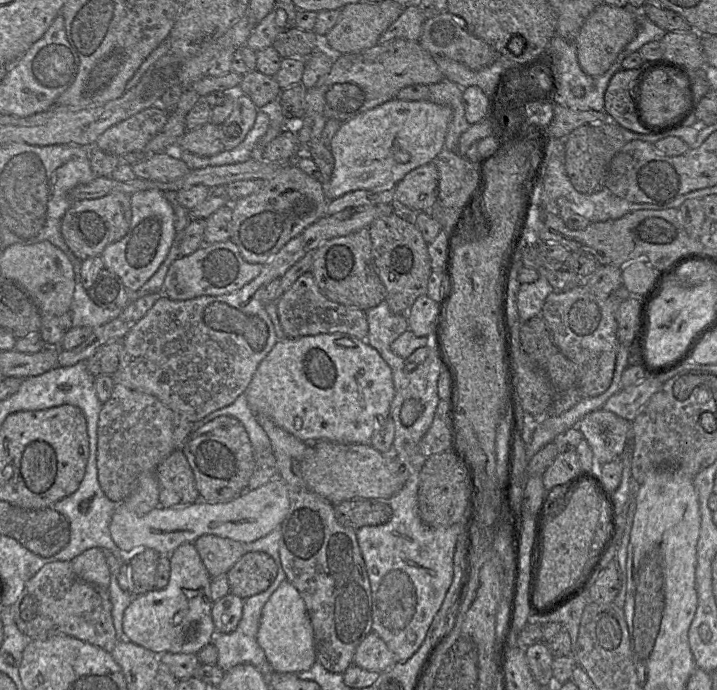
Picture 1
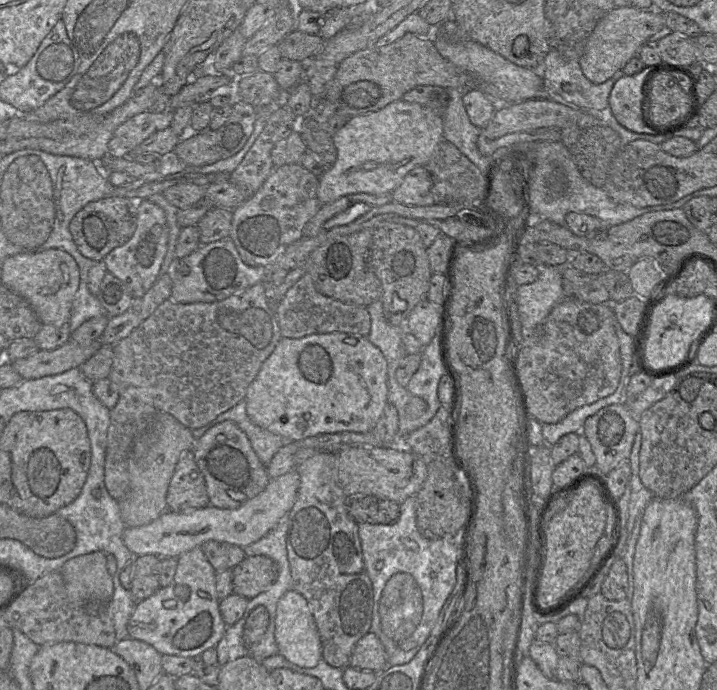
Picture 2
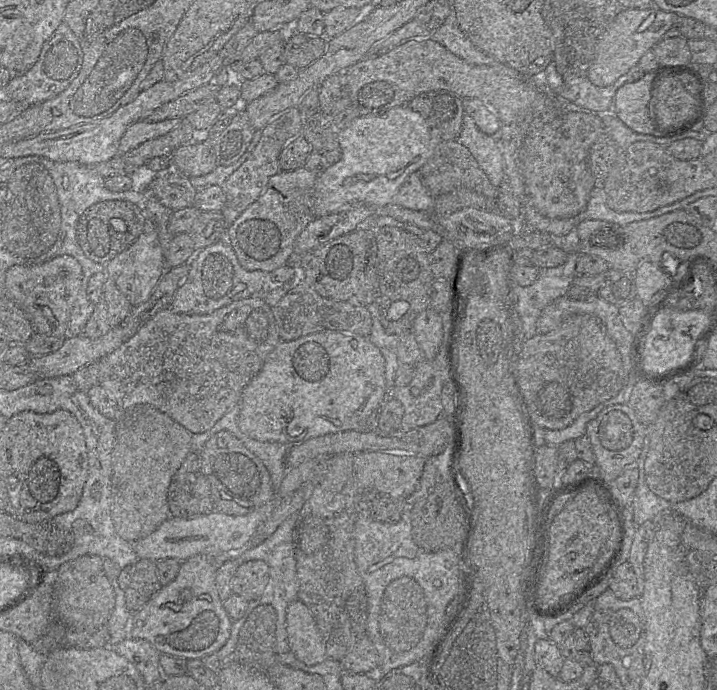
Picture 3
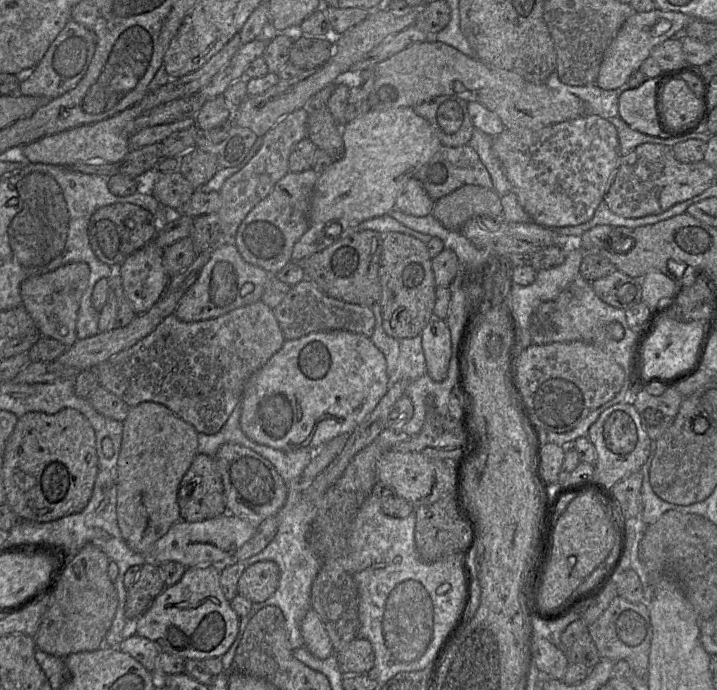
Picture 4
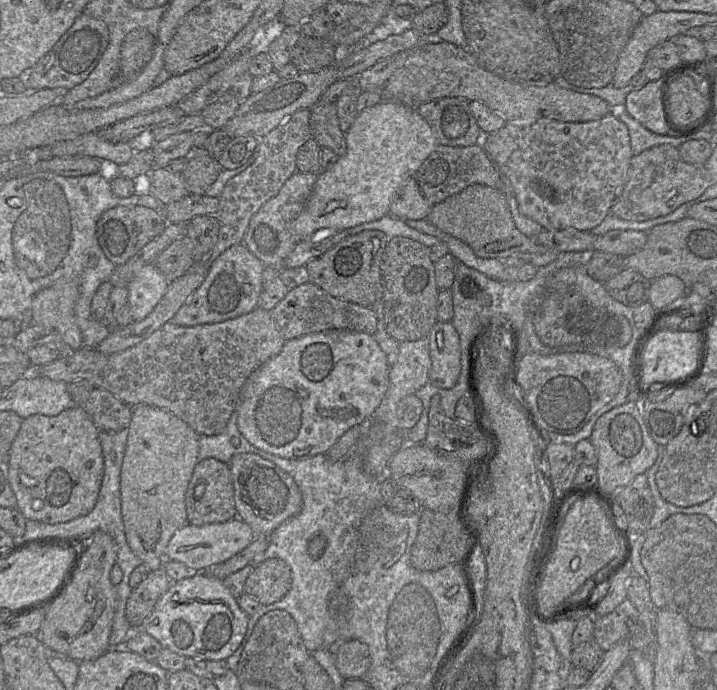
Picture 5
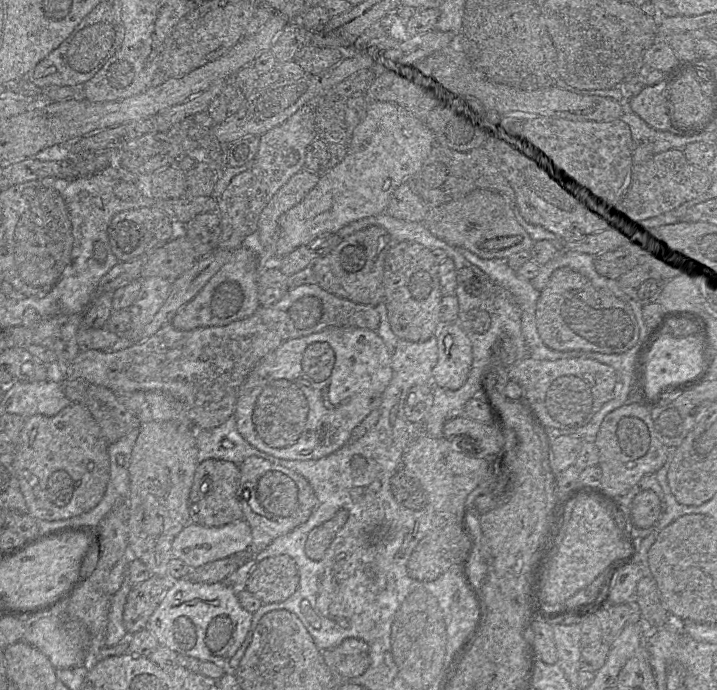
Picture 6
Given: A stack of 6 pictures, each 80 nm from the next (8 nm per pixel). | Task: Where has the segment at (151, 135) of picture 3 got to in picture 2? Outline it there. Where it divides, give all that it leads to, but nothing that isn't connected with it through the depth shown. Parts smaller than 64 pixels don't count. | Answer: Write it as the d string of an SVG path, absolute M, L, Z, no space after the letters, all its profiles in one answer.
M150 110L122 123L108 144L108 156L125 157L152 134L171 127L173 111Z

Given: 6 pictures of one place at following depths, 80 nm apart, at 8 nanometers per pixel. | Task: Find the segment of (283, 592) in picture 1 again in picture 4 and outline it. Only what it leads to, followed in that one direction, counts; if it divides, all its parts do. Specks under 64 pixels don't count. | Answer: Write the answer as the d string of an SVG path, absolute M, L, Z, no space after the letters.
M310 609L301 622L304 647L318 659L326 659L334 654L329 635L319 615Z

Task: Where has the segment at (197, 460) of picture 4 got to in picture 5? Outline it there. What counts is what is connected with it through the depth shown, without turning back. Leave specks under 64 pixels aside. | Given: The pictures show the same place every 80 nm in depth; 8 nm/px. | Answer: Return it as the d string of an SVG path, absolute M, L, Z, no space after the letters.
M215 458L199 460L186 491L185 506L188 523L193 525L225 522L237 517L229 464Z

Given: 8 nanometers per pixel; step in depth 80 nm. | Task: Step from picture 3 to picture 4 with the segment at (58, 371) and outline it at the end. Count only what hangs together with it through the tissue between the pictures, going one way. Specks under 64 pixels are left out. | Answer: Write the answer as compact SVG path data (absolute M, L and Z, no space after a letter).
M166 290L149 311L135 315L135 318L128 325L122 328L114 328L108 332L101 332L88 338L77 339L73 345L66 348L56 361L63 365L76 367L79 370L87 370L111 356L130 348L150 334L167 316L175 312L184 292Z

